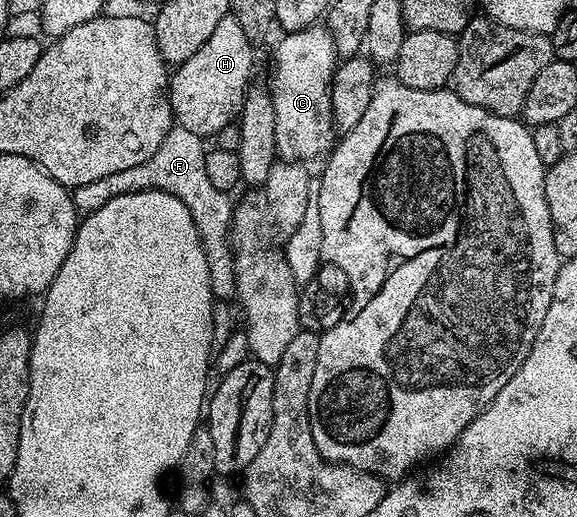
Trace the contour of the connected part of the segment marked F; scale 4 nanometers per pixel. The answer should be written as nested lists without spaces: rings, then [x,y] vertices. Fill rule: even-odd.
[[[172,127],[164,134],[164,142],[156,149],[156,154],[148,158],[148,162],[140,162],[140,166],[132,166],[129,170],[119,170],[117,174],[108,174],[108,178],[96,178],[96,182],[88,182],[84,186],[73,189],[74,206],[79,213],[95,212],[104,206],[104,202],[112,202],[112,198],[120,198],[120,194],[132,194],[144,190],[160,190],[180,198],[184,206],[192,214],[196,222],[196,230],[200,234],[200,242],[204,246],[204,254],[208,258],[208,274],[215,301],[233,301],[236,296],[236,274],[234,273],[234,249],[230,247],[230,223],[234,217],[235,201],[231,193],[216,190],[208,179],[204,167],[204,158],[208,148],[203,137],[192,134],[192,130]]]

